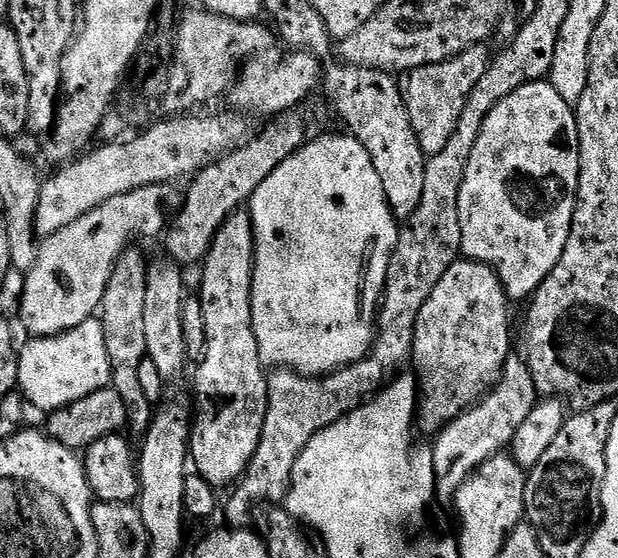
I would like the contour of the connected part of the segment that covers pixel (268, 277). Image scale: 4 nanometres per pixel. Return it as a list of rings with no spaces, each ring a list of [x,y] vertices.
[[[321,135],[297,149],[290,159],[286,159],[286,163],[282,163],[265,179],[258,191],[254,191],[250,202],[252,239],[256,246],[256,262],[252,268],[252,326],[258,339],[258,355],[265,366],[291,369],[304,377],[322,377],[368,356],[376,339],[376,319],[384,296],[386,275],[396,249],[396,240],[400,238],[398,218],[390,211],[386,191],[382,191],[382,179],[378,179],[374,163],[370,163],[366,147],[362,147],[362,143],[351,135],[328,136]]]

